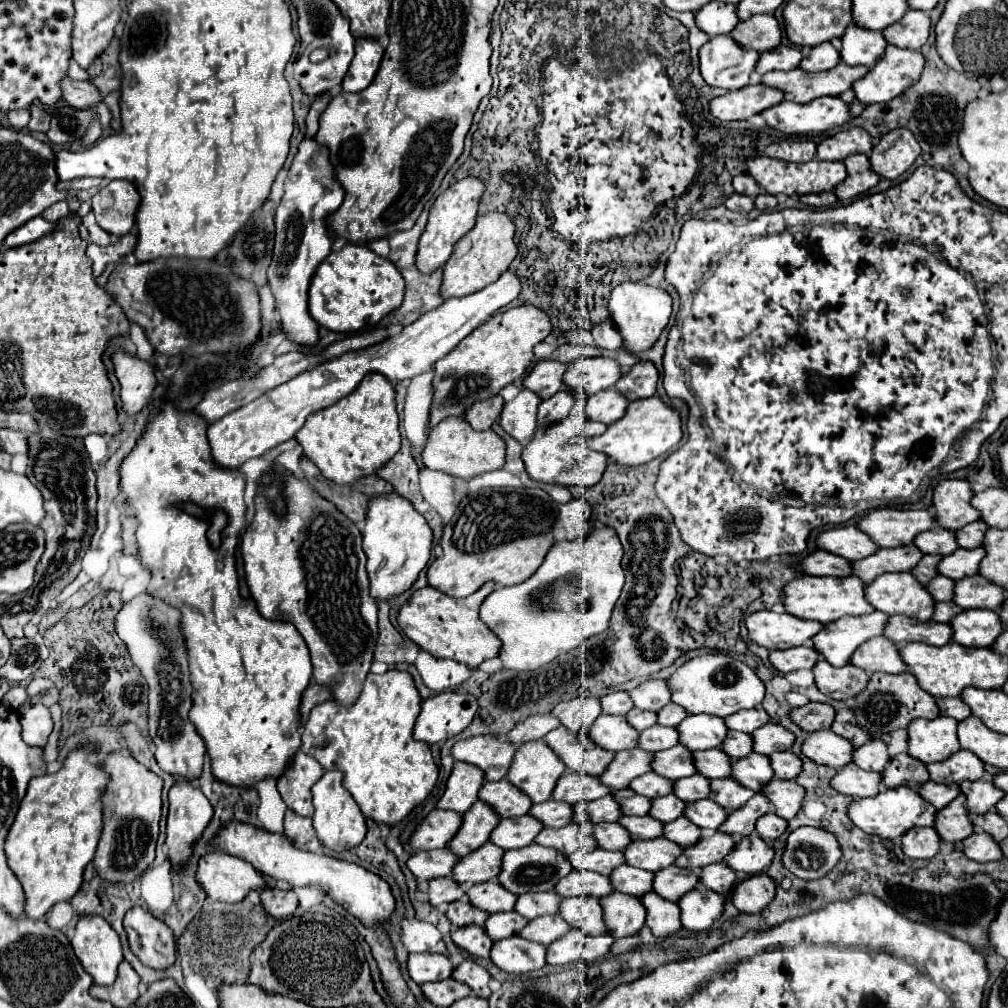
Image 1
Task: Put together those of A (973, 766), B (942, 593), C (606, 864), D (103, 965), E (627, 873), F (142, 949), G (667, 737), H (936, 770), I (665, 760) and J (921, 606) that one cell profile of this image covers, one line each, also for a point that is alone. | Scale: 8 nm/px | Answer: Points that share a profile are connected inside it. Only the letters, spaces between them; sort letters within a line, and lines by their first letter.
A H
B
C
D
E
F
G
I
J

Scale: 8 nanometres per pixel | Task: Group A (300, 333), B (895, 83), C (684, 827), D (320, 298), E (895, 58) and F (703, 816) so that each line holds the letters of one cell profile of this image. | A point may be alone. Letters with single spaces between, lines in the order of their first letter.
A
B E
C
D
F

